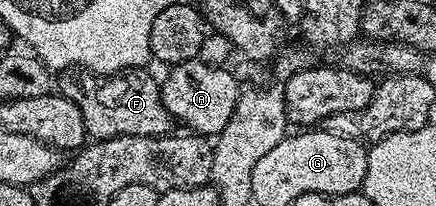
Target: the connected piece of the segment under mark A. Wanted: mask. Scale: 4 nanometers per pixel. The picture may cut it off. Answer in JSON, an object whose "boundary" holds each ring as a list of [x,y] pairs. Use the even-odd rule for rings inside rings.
{"boundary":[[[205,59],[185,60],[169,69],[170,77],[161,81],[162,101],[175,117],[187,124],[189,131],[207,138],[224,130],[238,105],[240,87],[230,68],[211,64]]]}

